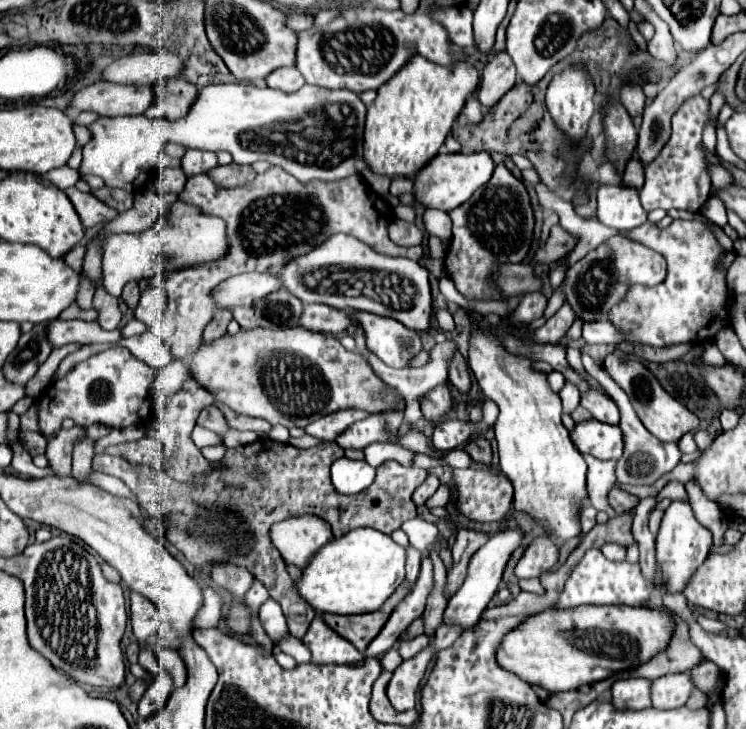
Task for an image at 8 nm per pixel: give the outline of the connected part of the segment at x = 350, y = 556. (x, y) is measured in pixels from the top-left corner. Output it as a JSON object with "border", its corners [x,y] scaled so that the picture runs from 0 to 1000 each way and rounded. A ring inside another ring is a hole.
{"border":[[[479,724],[433,749],[412,774],[406,790],[395,798],[395,807],[428,842],[503,840],[540,798],[543,768],[546,754],[527,743],[524,735],[500,724]]]}

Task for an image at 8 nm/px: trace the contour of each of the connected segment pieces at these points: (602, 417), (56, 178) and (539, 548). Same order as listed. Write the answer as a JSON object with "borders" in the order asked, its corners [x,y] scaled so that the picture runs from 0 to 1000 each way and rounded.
{"borders":[[[[790,527],[790,535],[779,540],[779,557],[787,560],[798,576],[814,582],[830,582],[830,565],[822,549],[803,532]]],[[[84,228],[84,230],[68,233],[66,239],[58,239],[58,244],[66,244],[74,255],[79,255],[82,261],[87,261],[92,255],[101,255],[101,250],[106,247],[106,236],[95,233],[92,228]]],[[[720,735],[714,738],[714,743],[704,752],[698,768],[690,776],[690,790],[693,793],[714,793],[714,790],[725,790],[728,785],[733,785],[749,765],[747,749],[741,746],[739,738],[731,735]]]]}

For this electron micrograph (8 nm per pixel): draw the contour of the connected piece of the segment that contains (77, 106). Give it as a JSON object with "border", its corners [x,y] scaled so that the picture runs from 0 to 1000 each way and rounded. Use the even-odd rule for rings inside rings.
{"border":[[[143,110],[130,112],[106,123],[95,140],[98,151],[122,151],[133,159],[168,159],[192,156],[205,140],[208,123],[202,118],[176,118],[176,115],[146,115]]]}

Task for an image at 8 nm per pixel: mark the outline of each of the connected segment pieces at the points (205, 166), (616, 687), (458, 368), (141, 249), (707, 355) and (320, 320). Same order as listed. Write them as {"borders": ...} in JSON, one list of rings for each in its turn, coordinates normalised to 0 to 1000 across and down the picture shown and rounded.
{"borders":[[[[251,206],[245,219],[243,219],[243,230],[248,236],[248,241],[264,241],[264,239],[277,239],[280,233],[286,233],[291,228],[291,214],[288,209],[272,209],[272,206]]],[[[840,930],[827,933],[819,944],[822,968],[832,974],[832,966],[840,974],[859,974],[873,968],[873,933],[867,930]]],[[[610,483],[607,494],[602,497],[602,524],[615,538],[621,538],[621,540],[626,540],[629,532],[631,532],[631,521],[629,521],[629,510],[626,510],[626,497],[623,497],[623,491],[615,483]]],[[[245,277],[229,280],[227,288],[229,288],[227,307],[210,305],[200,316],[186,321],[146,318],[135,324],[141,398],[149,406],[160,409],[165,392],[173,384],[192,384],[192,381],[232,373],[272,357],[291,357],[304,346],[304,321],[302,321],[299,302],[288,296],[275,296],[261,283],[245,280]]],[[[948,469],[948,472],[945,472],[942,494],[945,494],[948,499],[956,499],[956,502],[966,502],[966,499],[972,499],[972,491],[969,491],[969,486],[964,483],[964,477],[961,477],[958,469],[953,469],[953,472]]],[[[406,417],[406,431],[401,444],[420,455],[436,455],[452,461],[465,453],[468,436],[460,425],[436,417]]]]}

